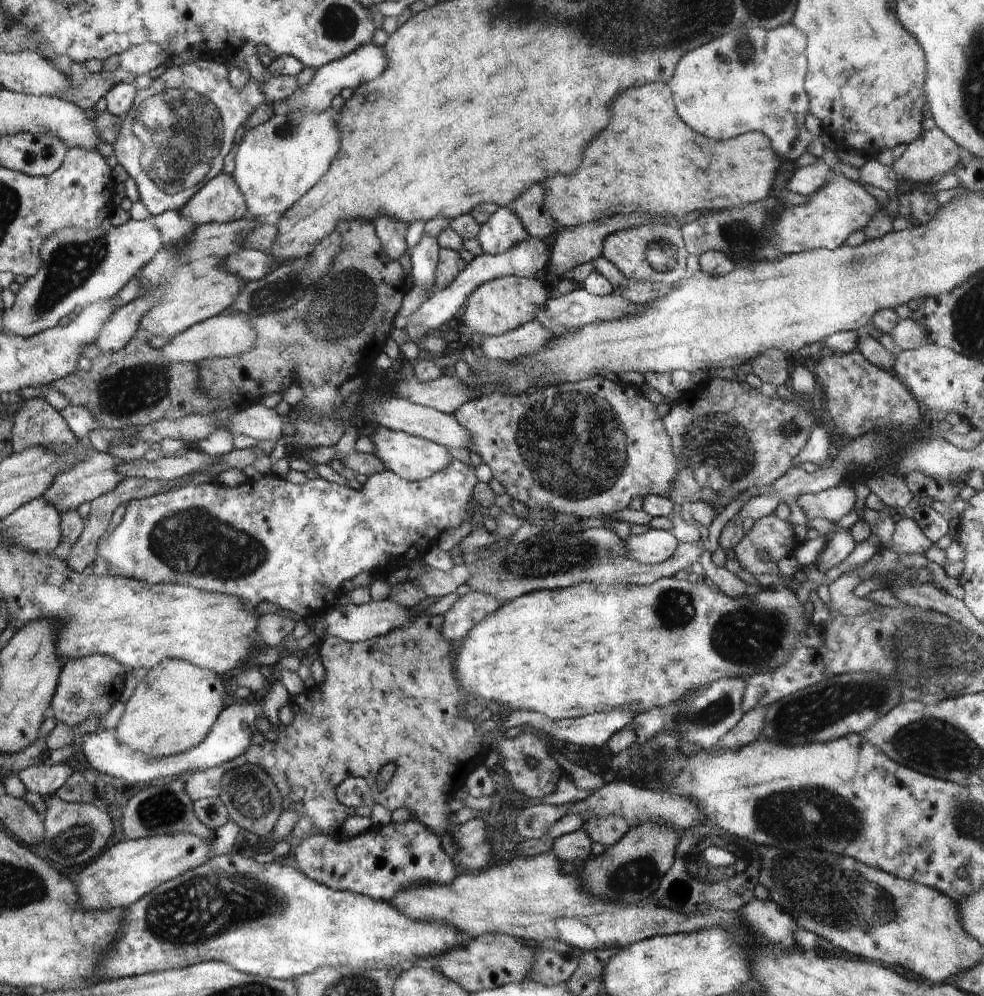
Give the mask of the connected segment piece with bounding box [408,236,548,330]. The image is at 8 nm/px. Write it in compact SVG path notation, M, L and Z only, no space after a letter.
M532 236L523 243L512 247L511 250L500 253L499 255L484 253L481 256L475 256L467 264L467 268L450 284L450 286L443 289L435 288L428 300L410 316L408 322L413 325L422 325L426 327L427 330L442 326L442 324L446 324L446 322L448 323L448 321L452 319L454 314L464 306L468 296L481 284L506 275L519 277L543 275L547 268L545 265L547 260L548 248L543 239L537 239Z

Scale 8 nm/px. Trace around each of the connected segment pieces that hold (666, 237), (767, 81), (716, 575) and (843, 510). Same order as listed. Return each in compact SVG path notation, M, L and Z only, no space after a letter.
M642 223L634 228L613 232L604 239L602 251L602 257L615 264L628 280L652 281L663 285L686 279L687 255L682 229L662 223Z
M792 23L770 30L762 27L734 30L688 52L688 56L680 60L676 76L672 76L666 83L672 86L672 94L676 96L676 108L680 116L684 116L684 120L688 120L688 124L692 124L696 132L712 136L714 140L757 132L771 140L771 147L782 159L798 160L807 152L808 145L814 137L804 125L810 102L805 89L808 66L806 47L806 35Z
M702 549L699 556L699 562L705 572L704 579L707 579L721 593L731 597L742 596L748 593L753 584L745 575L735 575L725 567L717 567L712 563L711 552L708 549Z
M838 485L817 493L801 494L797 502L808 520L826 518L834 523L852 510L856 493L852 487Z

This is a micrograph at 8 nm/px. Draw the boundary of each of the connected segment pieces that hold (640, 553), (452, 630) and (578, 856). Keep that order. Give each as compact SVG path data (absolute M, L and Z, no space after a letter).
M649 528L641 535L630 535L624 540L628 556L641 563L660 564L678 550L676 538L670 531Z
M470 589L443 614L443 637L460 644L471 628L491 617L502 604L491 594Z
M578 829L573 833L566 833L556 837L553 842L552 854L556 856L560 862L578 862L586 860L591 854L590 845L591 837L587 832Z

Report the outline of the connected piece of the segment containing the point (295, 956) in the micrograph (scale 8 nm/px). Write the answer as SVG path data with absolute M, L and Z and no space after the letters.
M237 852L224 853L212 857L207 863L196 867L196 870L183 872L176 880L172 879L168 884L160 884L156 892L150 892L144 896L144 900L138 900L132 904L132 908L126 907L120 916L120 932L118 939L115 940L115 947L107 952L104 960L104 974L110 979L119 979L120 977L131 977L134 975L143 975L146 973L158 972L158 970L172 970L172 968L184 968L198 964L202 960L222 960L232 966L238 966L242 972L248 974L260 974L260 976L272 976L272 978L282 978L282 980L292 980L296 976L313 973L320 967L343 967L346 965L362 967L366 966L371 969L393 969L402 967L406 969L409 964L416 964L418 961L432 959L443 955L454 947L462 947L472 937L458 929L439 923L436 921L425 921L413 919L408 916L402 909L395 907L388 901L370 898L369 896L357 895L350 891L336 891L327 885L320 884L302 871L295 867L292 862L284 860L282 862L260 863L254 857L245 857Z

